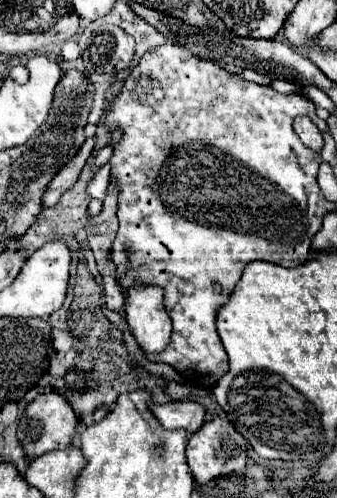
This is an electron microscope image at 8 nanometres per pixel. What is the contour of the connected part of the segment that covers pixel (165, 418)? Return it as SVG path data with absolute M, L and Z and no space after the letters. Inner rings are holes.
M171 401L165 405L155 405L151 409L155 417L161 421L165 429L181 429L185 427L189 433L195 433L203 421L207 409L197 401Z

